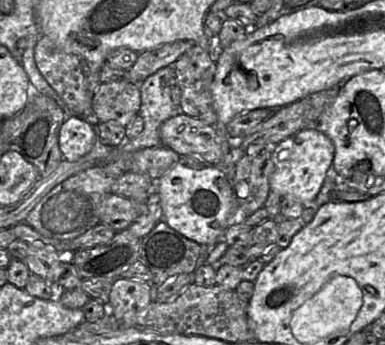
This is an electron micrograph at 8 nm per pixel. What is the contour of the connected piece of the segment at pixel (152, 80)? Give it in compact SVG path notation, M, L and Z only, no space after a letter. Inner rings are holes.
M166 66L139 84L141 104L138 115L143 119L143 130L132 140L121 144L121 151L132 153L149 147L161 146L159 130L163 122L181 113L171 98L171 88L176 83L173 66Z

